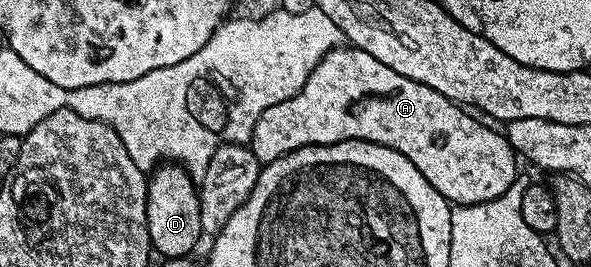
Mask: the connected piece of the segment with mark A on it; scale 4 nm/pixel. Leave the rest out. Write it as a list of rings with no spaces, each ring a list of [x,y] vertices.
[[[342,46],[332,48],[319,66],[311,70],[311,78],[307,78],[299,94],[263,110],[259,122],[255,122],[251,147],[255,158],[262,165],[267,165],[275,158],[305,148],[308,144],[338,144],[340,140],[375,142],[391,150],[399,150],[399,154],[415,162],[415,170],[419,170],[419,174],[423,174],[423,178],[427,178],[427,182],[431,182],[431,186],[435,186],[450,205],[486,204],[499,198],[499,194],[506,192],[518,179],[519,156],[498,129],[496,132],[480,124],[476,118],[472,111],[439,94],[439,90],[431,90],[431,86],[423,86],[423,82],[395,74],[391,66],[383,66],[379,58],[371,58],[367,50]]]

